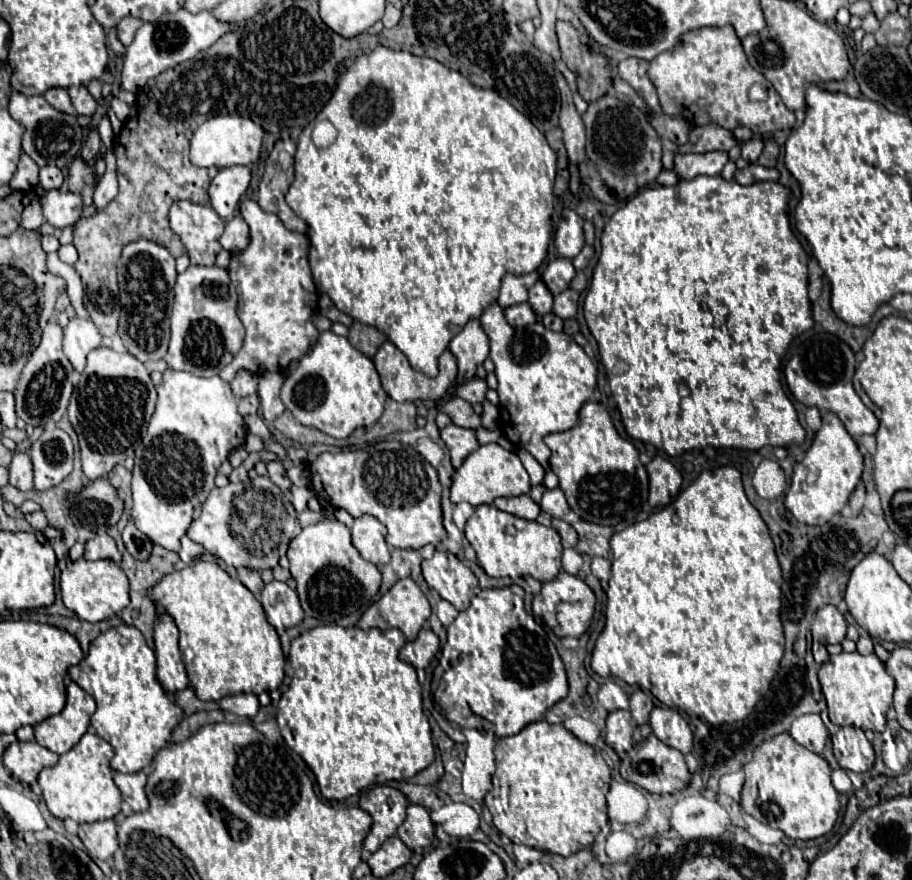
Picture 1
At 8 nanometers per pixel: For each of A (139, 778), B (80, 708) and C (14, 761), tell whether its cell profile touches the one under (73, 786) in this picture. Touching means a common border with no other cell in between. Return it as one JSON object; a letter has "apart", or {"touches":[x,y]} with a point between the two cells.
{"A":{"touches":[117,787]},"B":{"touches":[75,744]},"C":{"touches":[47,766]}}

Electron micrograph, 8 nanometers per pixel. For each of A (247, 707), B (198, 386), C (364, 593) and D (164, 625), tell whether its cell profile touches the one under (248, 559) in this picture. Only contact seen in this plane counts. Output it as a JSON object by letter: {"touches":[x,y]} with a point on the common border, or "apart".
{"A":"apart","B":{"touches":[206,497]},"C":{"touches":[291,540]},"D":"apart"}

